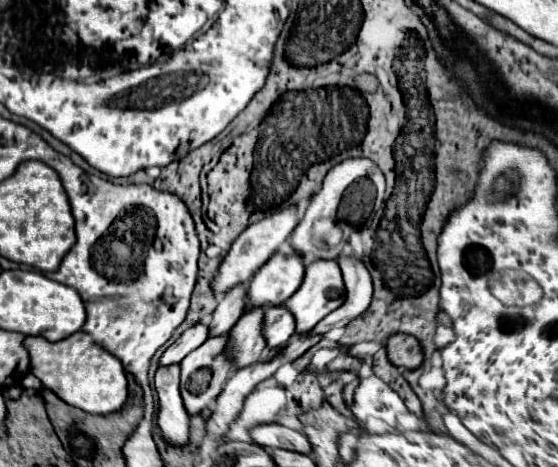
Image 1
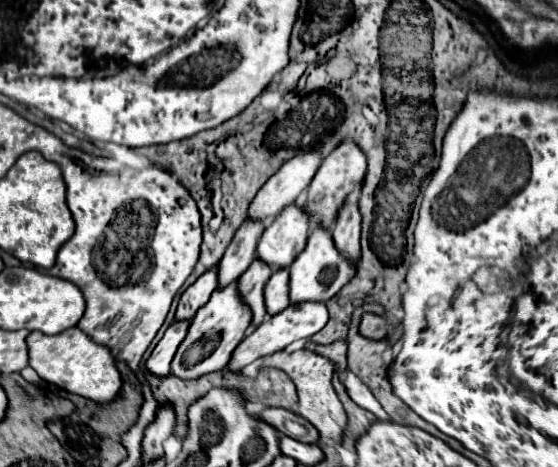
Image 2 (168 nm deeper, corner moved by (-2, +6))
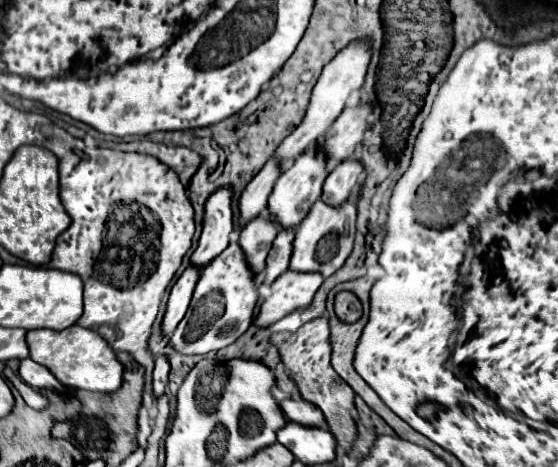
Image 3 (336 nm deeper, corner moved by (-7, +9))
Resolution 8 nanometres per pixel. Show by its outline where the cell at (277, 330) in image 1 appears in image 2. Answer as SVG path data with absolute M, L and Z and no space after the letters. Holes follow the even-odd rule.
M275 269L271 279L265 285L265 307L267 313L279 313L279 309L285 309L289 305L289 293L287 293L287 281L289 271L287 269Z

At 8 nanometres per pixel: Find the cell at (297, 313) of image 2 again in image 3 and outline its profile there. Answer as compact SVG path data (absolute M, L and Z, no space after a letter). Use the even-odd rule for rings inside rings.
M288 270L272 284L272 294L264 300L256 324L260 328L270 328L294 310L308 308L322 282L324 278L320 274L296 274Z

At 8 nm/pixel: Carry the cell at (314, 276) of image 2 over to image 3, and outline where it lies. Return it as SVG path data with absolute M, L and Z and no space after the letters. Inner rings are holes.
M318 200L310 214L306 216L306 220L298 226L296 230L296 238L294 238L294 252L292 252L292 260L290 260L290 270L298 270L298 272L318 272L322 274L324 278L332 276L334 272L338 272L344 264L346 264L346 258L352 254L354 250L354 238L356 238L356 204L354 200L346 202L344 206L340 208L332 208L328 204L324 204L322 200ZM336 234L336 248L332 252L332 258L324 260L320 258L320 252L318 252L318 244L320 240L324 240L326 236L332 236ZM324 260L324 262L322 262Z

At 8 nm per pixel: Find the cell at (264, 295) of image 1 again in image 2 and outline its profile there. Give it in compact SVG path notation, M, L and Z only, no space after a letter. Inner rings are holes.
M297 203L287 205L273 223L263 231L257 255L273 267L289 267L295 253L303 249L311 229L311 215L305 213Z

